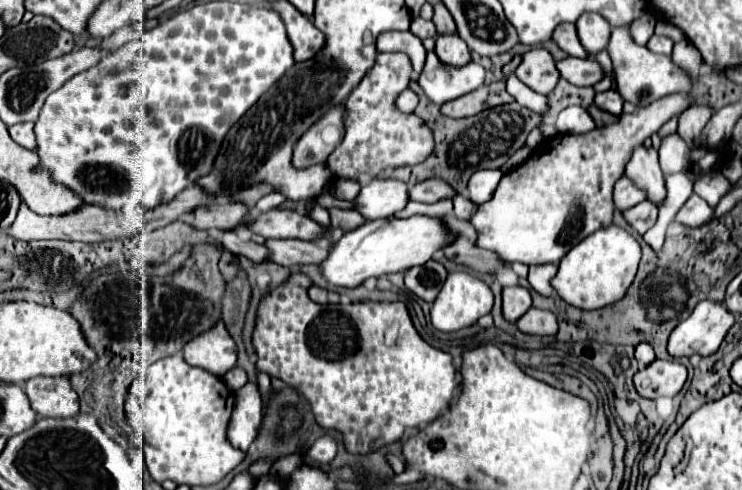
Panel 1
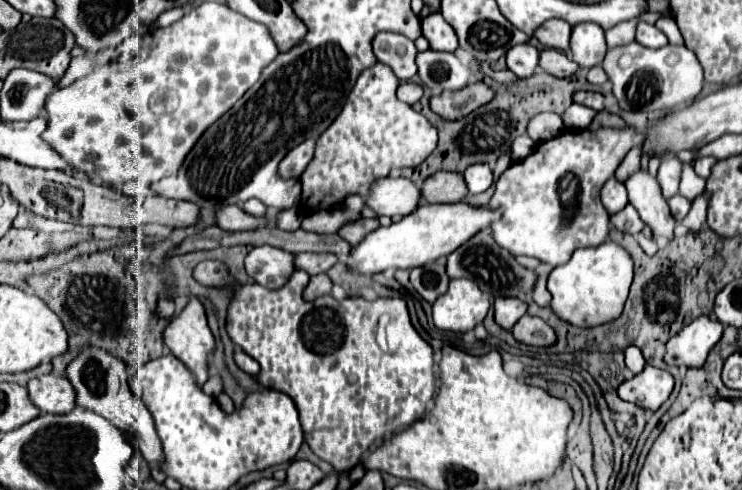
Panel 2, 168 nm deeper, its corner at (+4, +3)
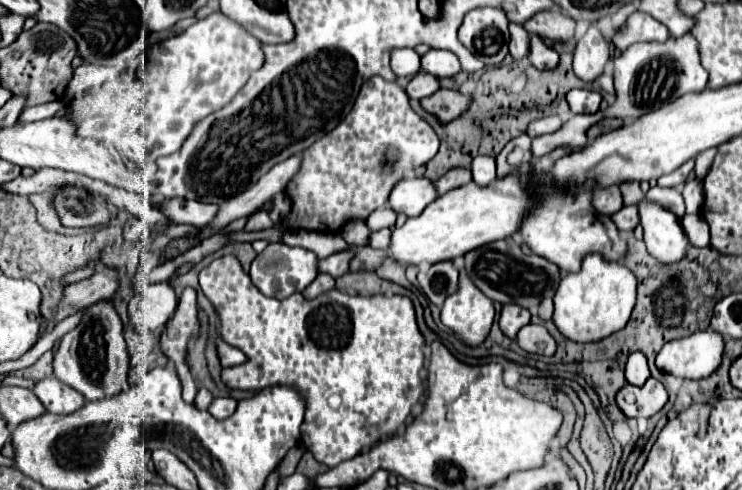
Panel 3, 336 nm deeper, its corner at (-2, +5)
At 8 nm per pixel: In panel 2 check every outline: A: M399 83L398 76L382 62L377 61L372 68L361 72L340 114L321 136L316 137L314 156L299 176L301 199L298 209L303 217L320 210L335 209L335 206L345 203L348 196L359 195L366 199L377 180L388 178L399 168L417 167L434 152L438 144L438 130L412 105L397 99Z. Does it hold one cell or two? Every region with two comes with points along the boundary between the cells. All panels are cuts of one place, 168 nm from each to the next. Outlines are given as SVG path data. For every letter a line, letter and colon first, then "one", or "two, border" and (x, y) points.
A: one

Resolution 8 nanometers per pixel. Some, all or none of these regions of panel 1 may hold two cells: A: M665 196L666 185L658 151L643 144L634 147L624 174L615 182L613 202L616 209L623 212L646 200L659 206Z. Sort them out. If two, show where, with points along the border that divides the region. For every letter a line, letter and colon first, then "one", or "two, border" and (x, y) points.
A: two, border (624, 174), (643, 189), (646, 193), (646, 199)

